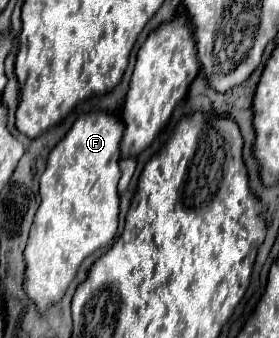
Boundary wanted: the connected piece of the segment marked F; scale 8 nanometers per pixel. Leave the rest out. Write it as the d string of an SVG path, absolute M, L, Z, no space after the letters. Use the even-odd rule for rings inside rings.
M88 112L80 114L68 134L52 148L48 166L40 176L40 208L36 210L34 224L30 230L28 246L24 250L26 260L26 276L24 276L24 290L28 298L36 304L38 312L44 314L54 304L62 300L70 282L74 280L82 260L90 256L94 250L106 246L118 228L118 192L116 184L120 180L120 138L124 132L124 124L106 114L106 112Z

